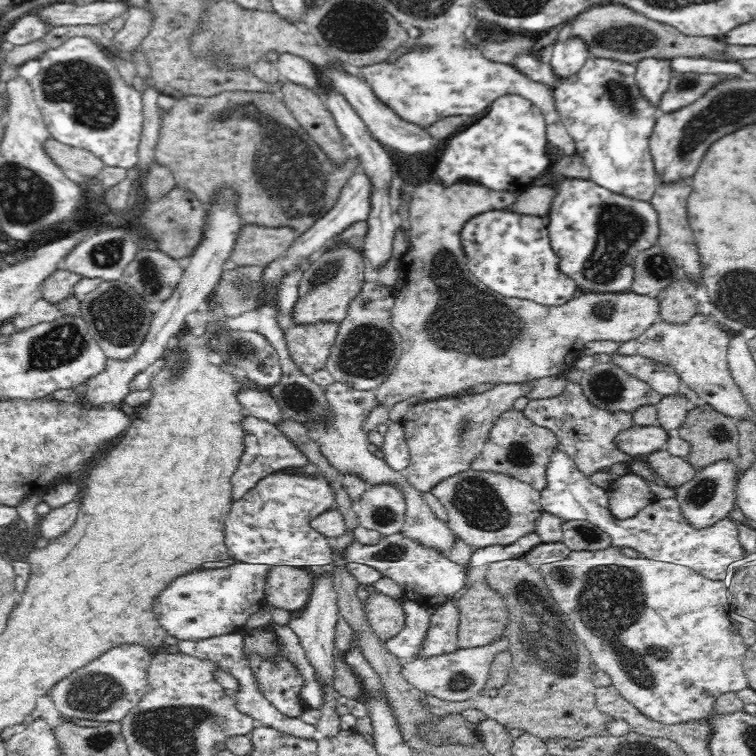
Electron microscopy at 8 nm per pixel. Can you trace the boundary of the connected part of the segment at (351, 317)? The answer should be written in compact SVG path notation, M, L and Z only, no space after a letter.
M364 281L360 292L352 299L347 316L339 325L335 343L332 345L325 368L335 381L347 384L356 390L372 391L380 386L396 368L403 351L400 333L392 327L391 310L395 303L394 288L385 287L379 281Z

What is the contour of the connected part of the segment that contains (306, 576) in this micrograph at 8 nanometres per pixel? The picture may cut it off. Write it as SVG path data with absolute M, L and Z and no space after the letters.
M272 567L265 580L265 600L272 608L298 610L309 601L314 580L308 568Z

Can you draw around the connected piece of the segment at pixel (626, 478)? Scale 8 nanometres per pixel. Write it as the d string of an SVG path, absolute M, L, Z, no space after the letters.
M632 473L621 476L618 482L611 489L607 490L607 495L610 513L612 513L617 520L630 520L631 522L634 522L640 510L657 500L655 494L650 489L650 482Z

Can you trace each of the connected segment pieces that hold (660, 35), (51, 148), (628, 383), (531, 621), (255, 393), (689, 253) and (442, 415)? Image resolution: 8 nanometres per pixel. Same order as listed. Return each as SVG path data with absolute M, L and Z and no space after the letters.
M596 5L581 12L569 22L567 36L581 38L590 49L592 56L619 60L624 63L636 64L643 58L696 57L705 56L708 59L727 60L726 42L721 38L705 36L688 36L677 28L660 24L655 20L642 16L625 5Z
M52 137L44 142L44 147L48 150L48 155L52 156L54 164L62 169L74 170L88 178L96 178L105 167L92 152L65 145Z
M611 360L607 363L598 363L587 371L584 371L579 380L584 394L589 401L599 409L608 412L631 412L638 410L641 406L656 405L664 398L662 394L656 392L647 382L632 376Z
M524 558L508 559L490 563L484 579L492 591L502 595L511 615L504 632L508 637L507 652L512 656L508 680L496 698L479 694L460 702L430 696L423 696L424 700L444 714L476 708L508 730L522 729L543 740L582 740L594 734L607 735L607 725L612 719L596 706L597 688L592 681L595 667L590 651L571 633L567 616L556 606L539 569Z
M246 384L238 392L238 399L245 415L256 416L275 425L284 420L283 412L276 399L268 392Z
M680 180L680 184L659 184L652 198L652 207L656 210L659 222L659 245L666 254L670 255L679 266L684 270L688 279L691 279L696 285L701 286L701 262L700 254L696 252L696 244L694 244L694 234L692 228L688 224L688 216L686 216L686 198L692 192L692 186L686 180Z
M527 382L520 384L499 384L483 393L473 395L463 393L462 395L450 396L447 399L443 397L442 399L419 402L417 405L410 406L407 414L401 420L405 430L406 442L409 446L409 466L401 473L414 488L427 493L441 480L470 469L473 461L484 450L484 445L493 427L493 422L503 412L512 409L512 404L515 403L515 400L524 397L524 394L530 390L530 387L531 385L527 384Z

